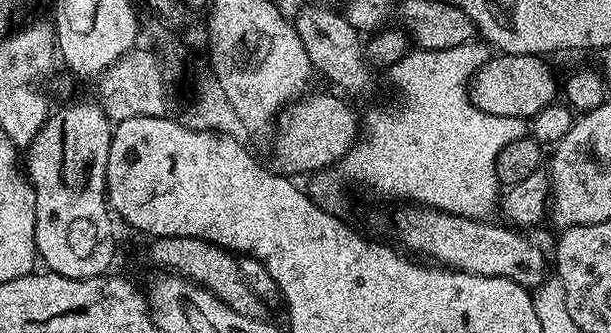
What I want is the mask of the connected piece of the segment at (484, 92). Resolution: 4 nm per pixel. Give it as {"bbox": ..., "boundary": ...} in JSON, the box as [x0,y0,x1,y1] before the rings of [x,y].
{"bbox":[468,55,560,118],"boundary":[[[491,55],[490,61],[474,76],[468,89],[470,98],[476,107],[488,114],[532,118],[549,104],[555,103],[560,92],[559,81],[554,81],[554,72],[546,62],[540,56]]]}

